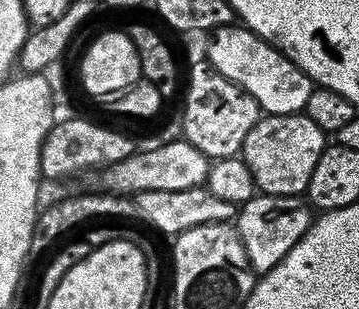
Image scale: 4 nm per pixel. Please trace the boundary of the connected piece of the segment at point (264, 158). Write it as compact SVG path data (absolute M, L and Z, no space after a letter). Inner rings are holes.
M304 112L299 114L265 114L247 132L240 157L245 159L251 176L255 176L258 191L275 196L296 196L303 180L315 172L327 145L327 134Z

